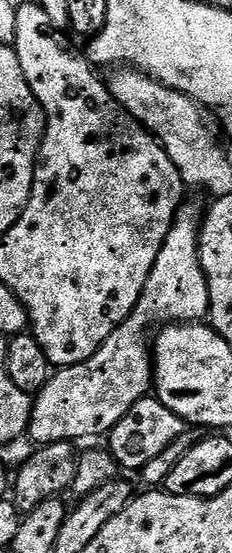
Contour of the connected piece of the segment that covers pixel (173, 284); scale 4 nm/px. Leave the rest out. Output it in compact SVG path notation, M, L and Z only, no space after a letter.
M186 200L184 204L182 204L181 208L178 209L176 217L173 218L173 225L169 229L169 234L167 235L167 239L163 243L163 247L159 251L159 255L155 259L155 267L151 267L151 275L147 279L147 283L143 287L141 291L141 297L137 301L137 306L134 307L132 313L129 314L128 317L126 317L125 322L121 325L117 326L117 329L115 331L111 331L111 335L106 339L106 341L99 347L99 351L95 351L95 355L91 355L91 359L87 359L83 363L79 363L78 365L67 365L61 368L58 368L56 372L50 376L49 382L45 384L43 388L41 388L38 393L33 397L33 409L29 412L29 427L27 430L27 437L30 437L31 440L34 442L32 443L34 446L40 447L42 445L50 445L51 443L59 443L60 441L67 441L70 443L78 443L77 441L81 441L84 439L84 437L101 437L104 438L110 431L115 427L115 423L119 423L119 419L123 419L123 415L127 415L127 411L129 408L137 402L138 399L140 399L143 396L146 396L150 392L151 389L151 382L153 379L153 366L151 364L151 351L150 348L147 346L147 341L145 345L145 336L149 333L149 328L152 327L152 325L157 325L156 327L164 327L170 323L197 323L200 322L202 319L208 318L209 315L209 292L207 291L207 279L205 278L205 272L203 271L203 267L201 266L201 261L199 258L197 258L197 234L199 232L199 226L203 220L203 209L202 206L197 206L195 202Z

